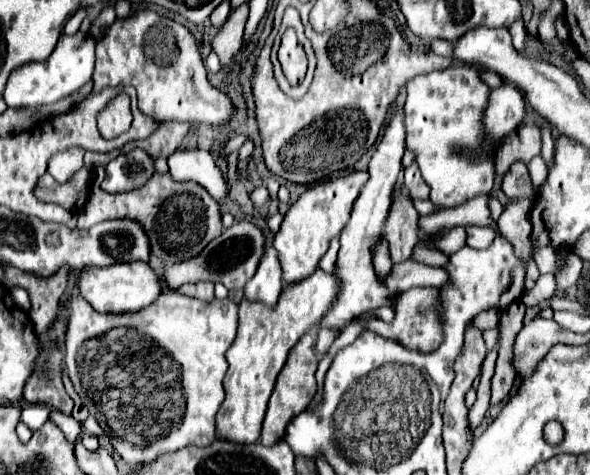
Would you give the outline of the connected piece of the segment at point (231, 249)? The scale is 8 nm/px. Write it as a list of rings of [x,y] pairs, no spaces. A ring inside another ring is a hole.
[[[236,222],[234,226],[226,228],[218,238],[214,238],[200,256],[186,260],[182,264],[172,264],[164,268],[164,276],[162,280],[166,282],[168,290],[176,290],[186,282],[220,282],[224,284],[228,290],[236,290],[236,288],[244,288],[246,282],[254,276],[256,266],[262,258],[264,252],[264,234],[258,226],[254,226],[252,222]]]

